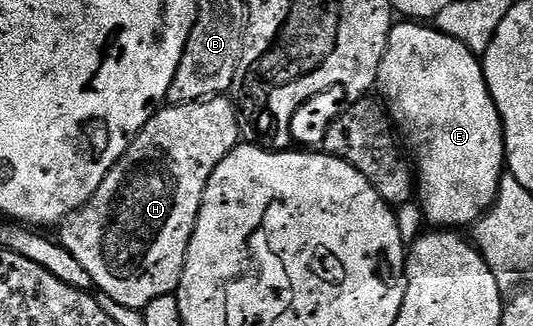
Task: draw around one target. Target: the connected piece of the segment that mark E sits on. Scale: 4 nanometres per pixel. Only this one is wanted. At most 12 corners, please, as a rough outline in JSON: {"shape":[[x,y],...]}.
{"shape":[[399,22],[377,92],[432,225],[470,226],[505,172],[480,57]]}

